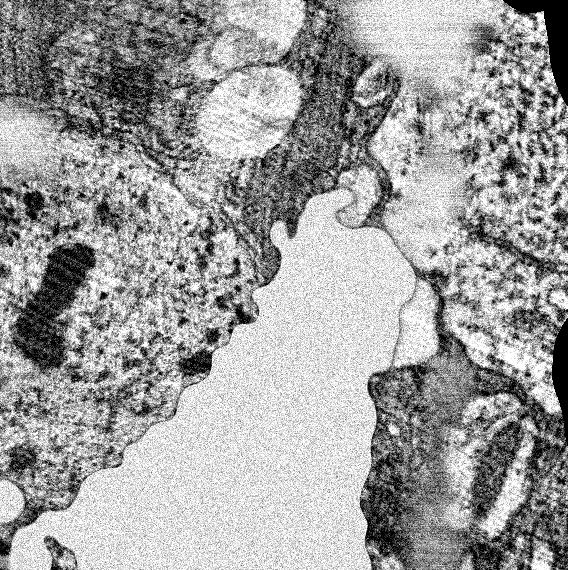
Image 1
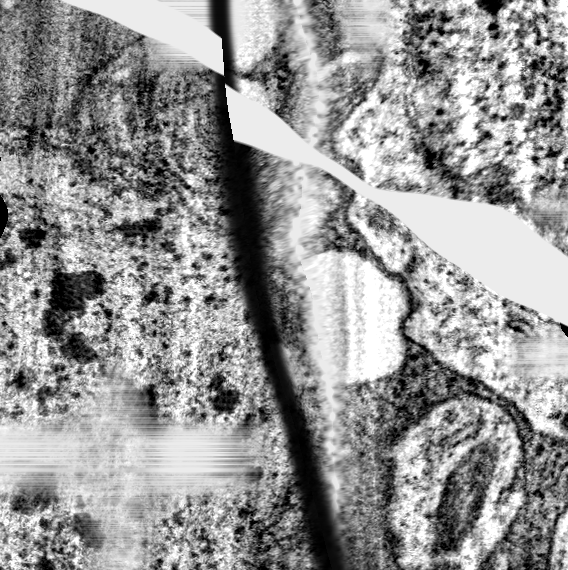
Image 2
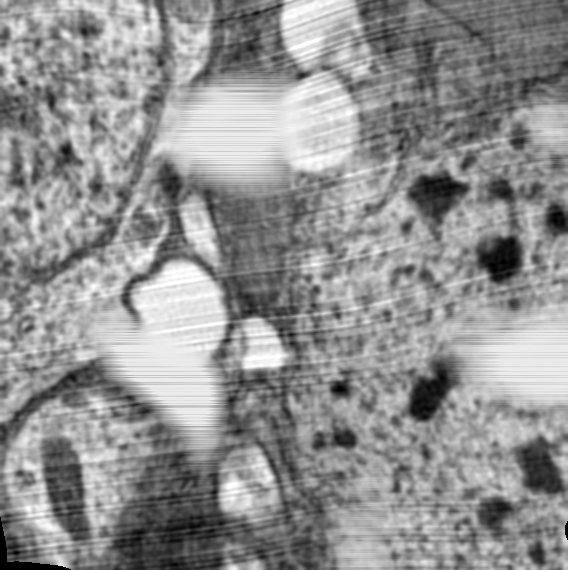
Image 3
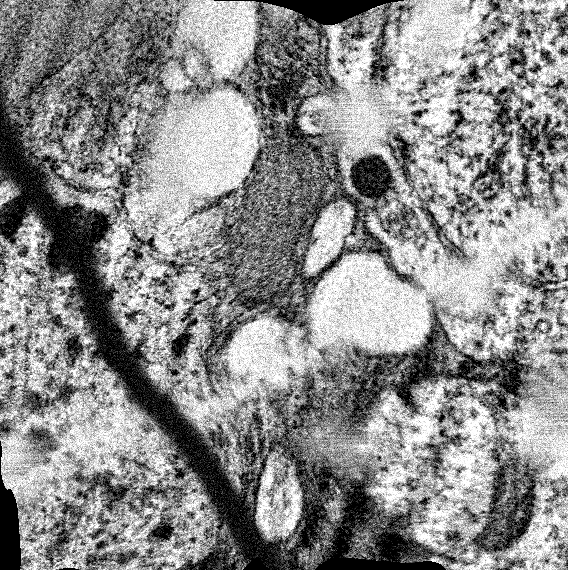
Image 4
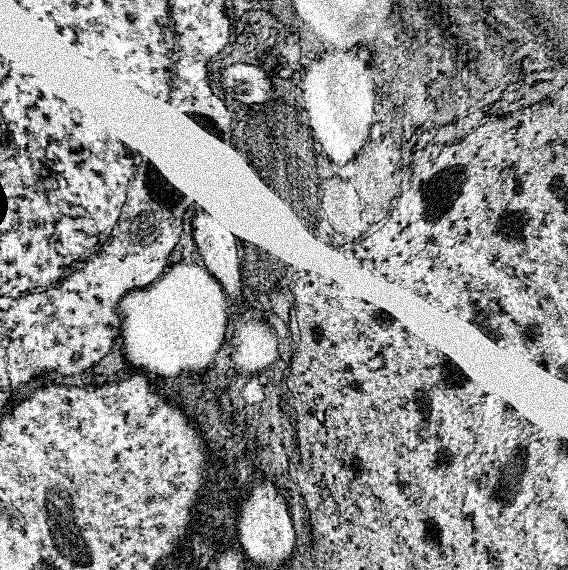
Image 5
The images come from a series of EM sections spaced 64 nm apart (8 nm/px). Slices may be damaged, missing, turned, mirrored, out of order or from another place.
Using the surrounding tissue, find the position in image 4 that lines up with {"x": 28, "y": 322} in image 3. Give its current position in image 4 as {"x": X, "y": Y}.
{"x": 539, "y": 324}

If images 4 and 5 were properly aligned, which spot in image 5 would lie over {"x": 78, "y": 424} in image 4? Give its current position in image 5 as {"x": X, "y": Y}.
{"x": 489, "y": 440}

